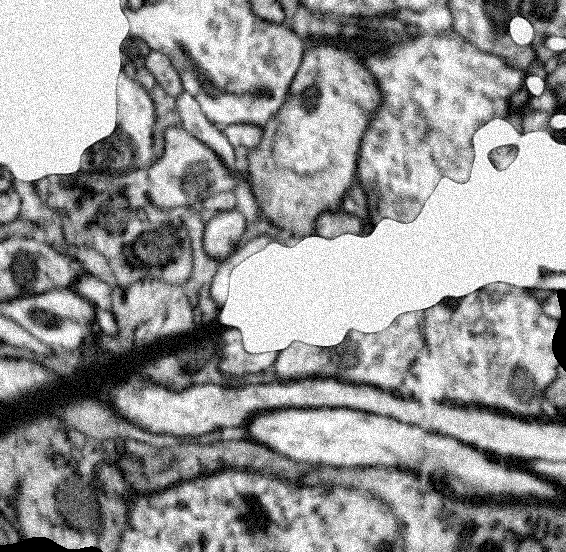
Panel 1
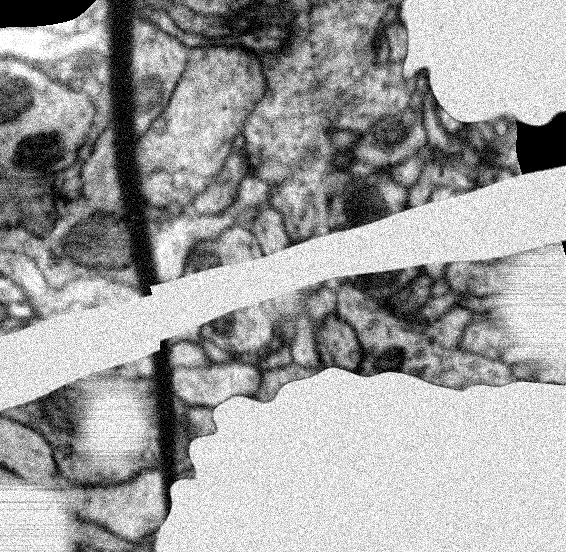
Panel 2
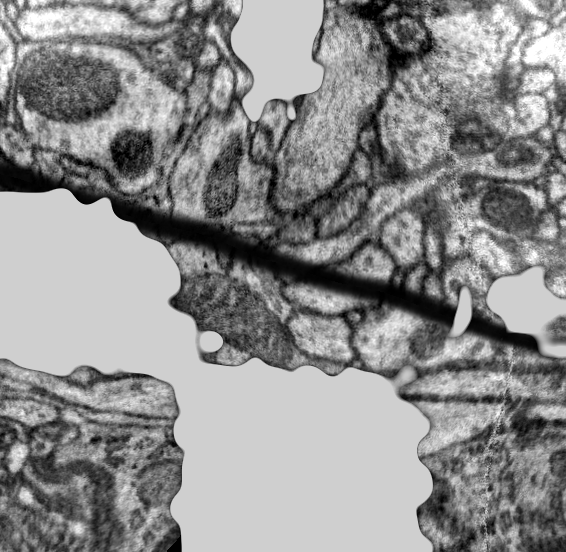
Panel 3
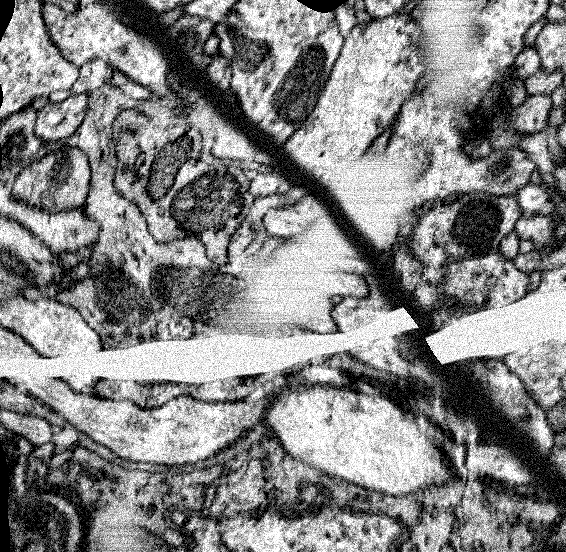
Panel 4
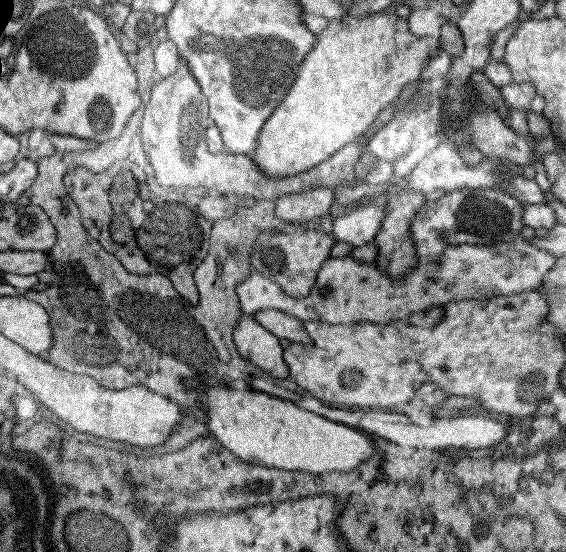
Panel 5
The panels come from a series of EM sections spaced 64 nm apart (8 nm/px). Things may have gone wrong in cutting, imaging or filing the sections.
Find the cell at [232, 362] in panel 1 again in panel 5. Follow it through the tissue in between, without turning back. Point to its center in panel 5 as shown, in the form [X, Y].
[254, 344]

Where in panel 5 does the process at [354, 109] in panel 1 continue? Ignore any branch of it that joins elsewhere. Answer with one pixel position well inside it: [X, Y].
[367, 62]

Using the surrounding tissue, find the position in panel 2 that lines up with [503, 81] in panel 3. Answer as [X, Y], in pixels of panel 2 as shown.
[372, 55]

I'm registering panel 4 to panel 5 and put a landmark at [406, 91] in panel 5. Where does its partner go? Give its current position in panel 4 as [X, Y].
[422, 90]

